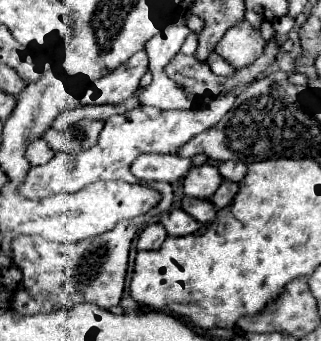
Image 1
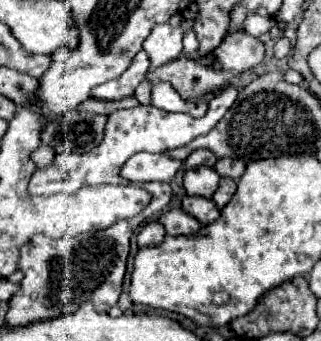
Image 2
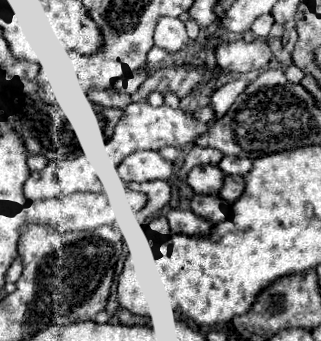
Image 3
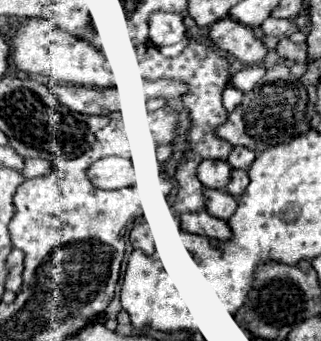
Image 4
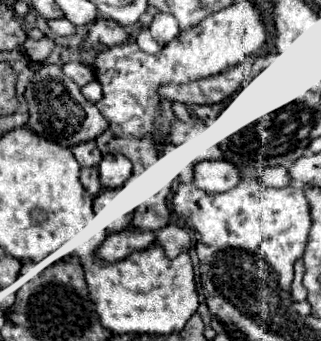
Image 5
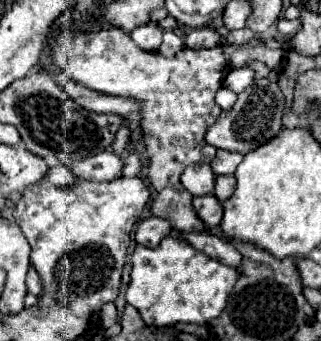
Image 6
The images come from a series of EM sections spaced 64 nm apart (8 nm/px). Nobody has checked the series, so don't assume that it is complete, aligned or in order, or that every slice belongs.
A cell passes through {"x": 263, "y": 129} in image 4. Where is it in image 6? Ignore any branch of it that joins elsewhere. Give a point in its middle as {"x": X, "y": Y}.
{"x": 256, "y": 119}

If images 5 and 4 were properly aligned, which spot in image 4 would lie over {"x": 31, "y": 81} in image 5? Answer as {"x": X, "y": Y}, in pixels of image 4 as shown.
{"x": 296, "y": 84}

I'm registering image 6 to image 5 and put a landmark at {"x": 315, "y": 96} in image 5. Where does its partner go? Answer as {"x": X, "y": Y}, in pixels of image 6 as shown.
{"x": 17, "y": 81}

